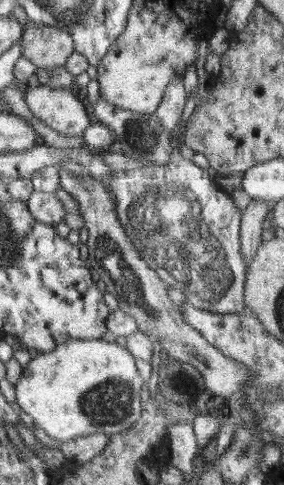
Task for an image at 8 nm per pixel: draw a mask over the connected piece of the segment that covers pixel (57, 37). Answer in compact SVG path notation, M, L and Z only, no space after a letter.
M29 24L23 36L24 57L29 58L38 69L67 68L68 61L76 54L76 39L65 27Z

